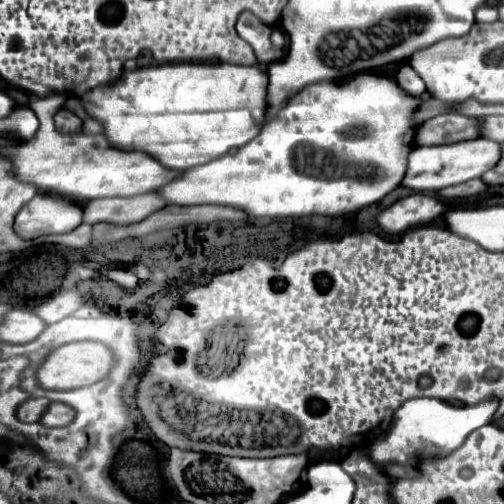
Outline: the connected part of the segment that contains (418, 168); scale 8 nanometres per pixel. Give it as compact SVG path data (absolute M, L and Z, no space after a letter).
M469 139L469 141L457 141L449 145L415 147L407 157L407 173L401 185L413 191L439 191L443 187L459 185L469 179L481 177L497 163L497 159L499 159L499 143L491 139Z

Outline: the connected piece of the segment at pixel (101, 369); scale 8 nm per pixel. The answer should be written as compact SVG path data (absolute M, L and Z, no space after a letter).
M77 341L53 349L35 371L35 379L43 389L77 389L103 379L113 365L111 351L95 341Z

